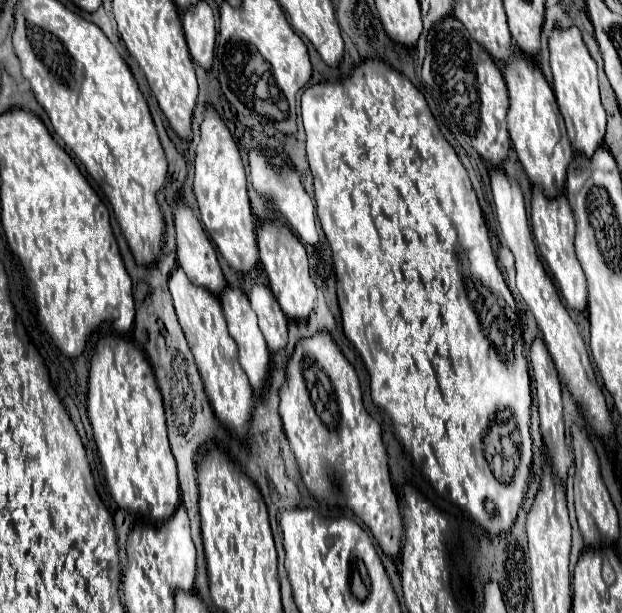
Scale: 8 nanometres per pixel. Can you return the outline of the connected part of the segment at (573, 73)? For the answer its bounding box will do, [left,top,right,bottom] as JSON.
[550,27,606,157]

